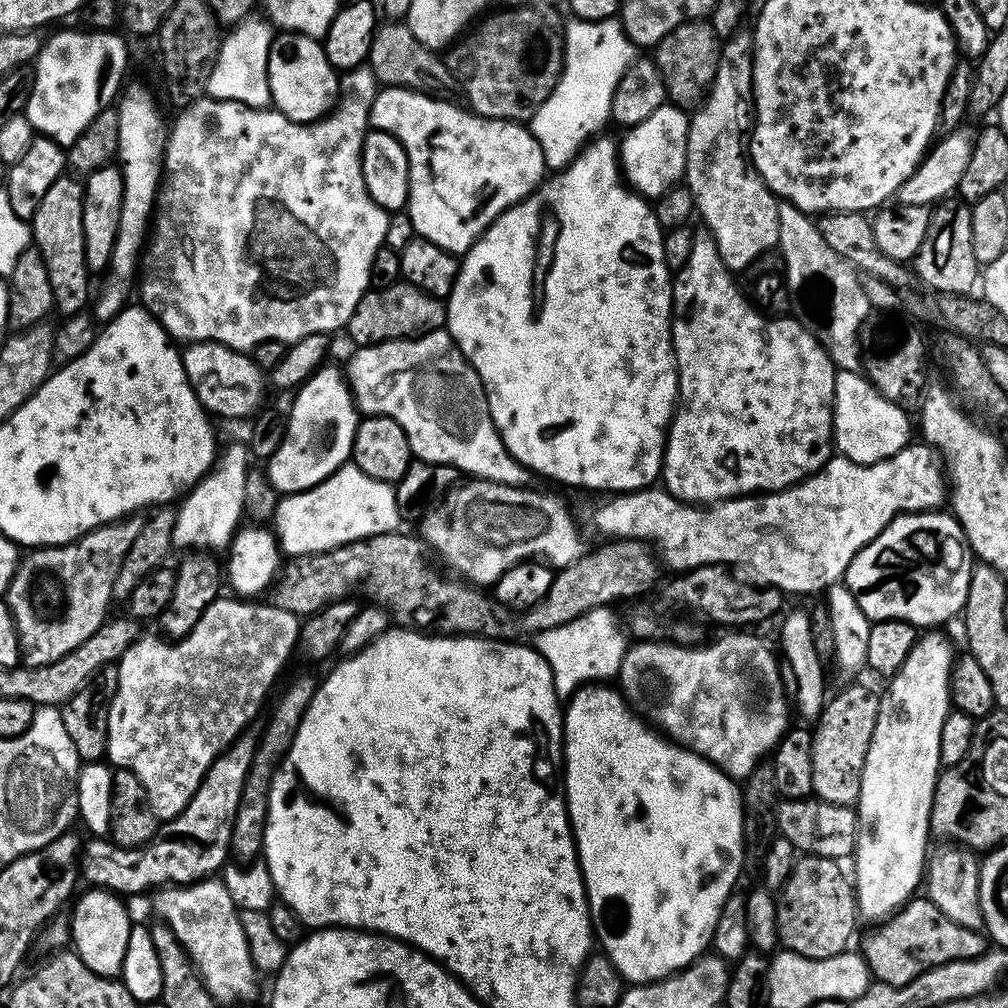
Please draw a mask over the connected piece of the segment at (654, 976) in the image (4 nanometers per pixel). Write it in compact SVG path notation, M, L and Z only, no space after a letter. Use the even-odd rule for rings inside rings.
M588 686L583 690L584 700L567 701L566 707L563 709L564 714L564 759L562 761L562 783L564 785L564 801L568 804L568 823L572 826L572 839L576 842L576 857L579 860L628 860L628 862L612 862L612 868L602 868L604 862L580 862L580 872L584 875L584 890L588 893L588 910L592 914L592 926L594 929L595 939L602 947L603 955L610 958L610 962L614 962L614 966L620 971L621 977L629 985L634 984L652 984L655 980L665 980L667 976L672 976L675 972L681 972L682 969L690 967L695 960L699 960L701 956L709 951L712 943L712 931L718 922L718 914L722 910L722 906L726 902L726 898L732 895L737 887L736 879L742 876L742 869L734 864L702 864L702 860L744 860L744 801L742 799L741 789L738 787L737 781L733 777L727 776L725 772L715 768L709 760L704 759L696 752L691 752L689 748L684 748L681 744L677 744L668 739L667 736L661 734L655 727L649 726L633 709L627 700L615 687L612 686Z

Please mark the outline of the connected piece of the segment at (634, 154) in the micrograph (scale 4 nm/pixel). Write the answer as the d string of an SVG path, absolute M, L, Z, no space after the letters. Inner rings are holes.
M665 102L650 118L638 122L623 133L624 137L619 137L620 170L629 188L645 198L655 198L684 180L689 119L683 107Z

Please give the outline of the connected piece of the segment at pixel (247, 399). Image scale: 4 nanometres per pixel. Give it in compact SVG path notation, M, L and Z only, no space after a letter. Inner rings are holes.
M214 342L188 344L182 355L186 378L194 394L200 399L200 405L213 417L248 415L251 417L265 403L263 400L266 376L253 362L251 355L236 352L233 348Z

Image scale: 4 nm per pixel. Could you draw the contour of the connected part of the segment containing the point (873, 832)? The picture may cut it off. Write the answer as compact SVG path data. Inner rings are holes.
M928 630L917 639L916 644L906 662L887 681L888 689L882 692L880 696L880 705L878 706L878 718L874 722L874 734L870 738L870 750L866 750L866 762L862 770L862 782L860 783L860 799L856 801L854 807L858 817L856 825L856 851L854 861L856 860L856 876L854 872L854 891L856 893L856 906L861 917L875 922L883 922L889 916L900 911L909 900L917 895L916 887L921 887L922 881L926 876L926 857L929 855L928 840L930 841L930 825L932 823L932 799L936 789L936 777L942 771L940 762L940 747L942 746L942 726L946 722L950 711L950 697L948 695L948 679L952 673L954 663L954 651L948 645L948 640L943 636L943 631Z

